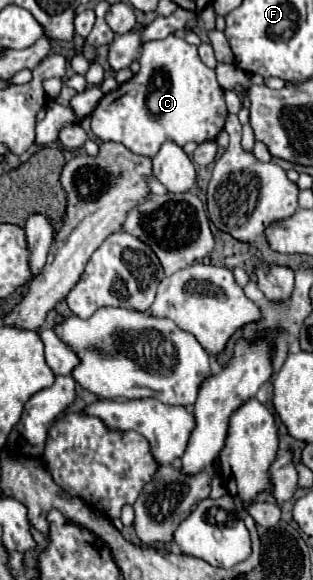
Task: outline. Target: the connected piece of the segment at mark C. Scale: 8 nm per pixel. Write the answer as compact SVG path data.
M166 37L160 41L148 41L142 45L142 57L140 57L140 71L126 83L120 85L120 91L112 91L104 95L98 103L98 107L92 113L92 131L102 141L114 141L122 143L136 155L154 157L156 151L160 151L164 141L174 141L176 145L186 143L206 143L216 141L216 137L222 133L228 109L224 101L224 91L216 81L214 69L206 67L200 57L196 45L186 43L178 37Z

